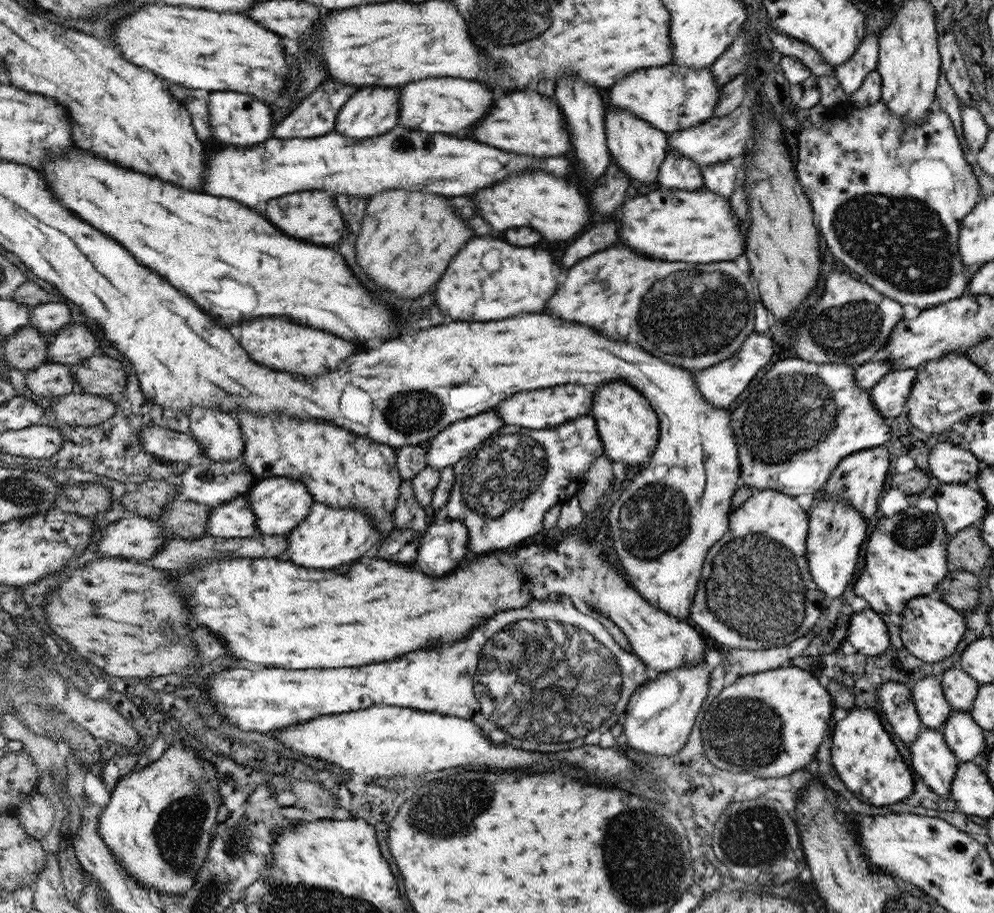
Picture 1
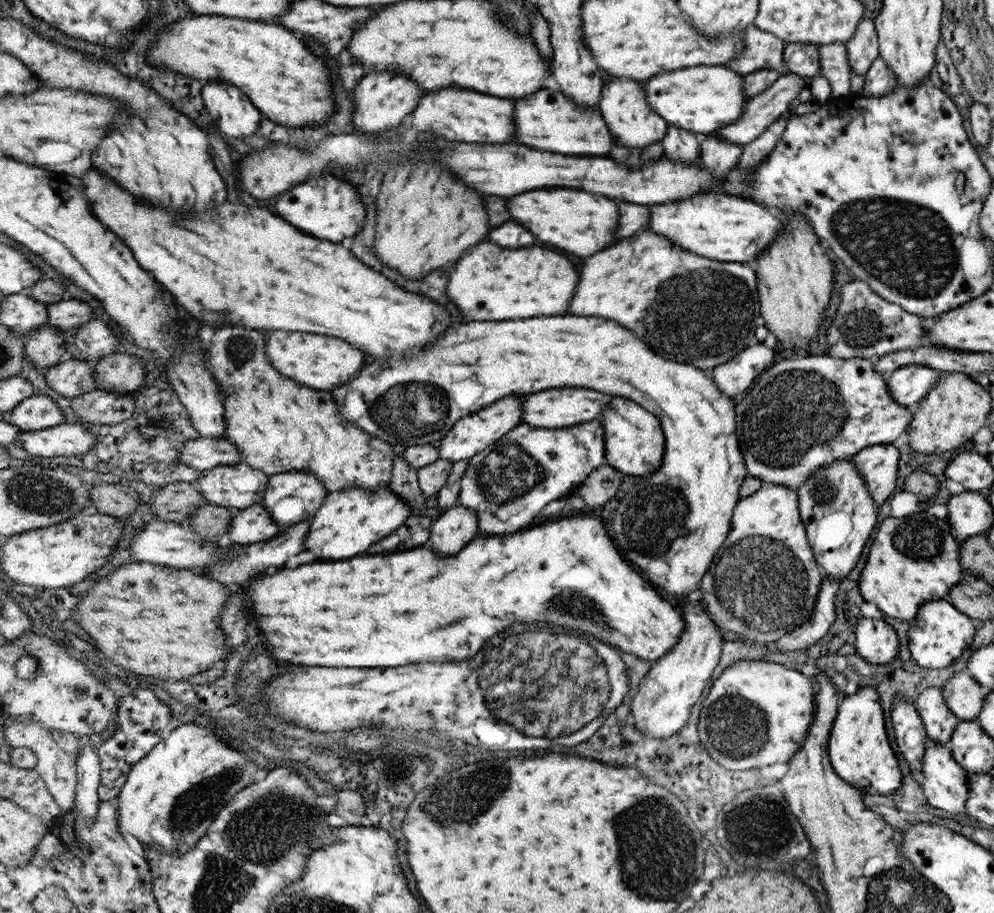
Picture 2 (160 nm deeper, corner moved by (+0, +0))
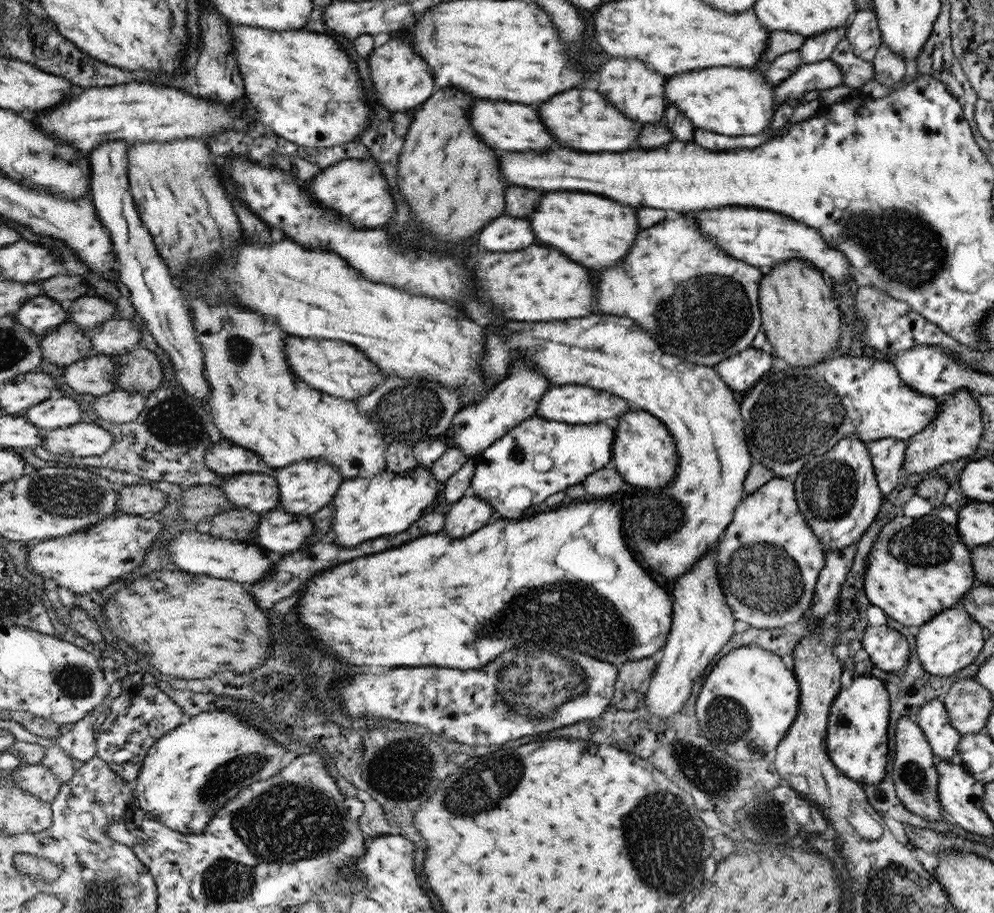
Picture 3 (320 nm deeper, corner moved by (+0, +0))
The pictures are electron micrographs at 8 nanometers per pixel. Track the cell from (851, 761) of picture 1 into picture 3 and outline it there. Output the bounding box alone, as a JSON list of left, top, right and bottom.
[828,676,890,784]

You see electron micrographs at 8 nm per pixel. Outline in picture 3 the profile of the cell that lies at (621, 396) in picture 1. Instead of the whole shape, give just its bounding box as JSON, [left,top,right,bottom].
[613,411,679,488]

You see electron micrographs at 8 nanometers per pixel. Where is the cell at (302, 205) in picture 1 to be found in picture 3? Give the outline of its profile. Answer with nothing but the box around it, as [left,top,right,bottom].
[309,160,396,228]

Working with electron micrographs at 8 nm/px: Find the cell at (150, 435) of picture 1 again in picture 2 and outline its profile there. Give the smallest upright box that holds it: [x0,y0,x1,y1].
[180,437,240,472]

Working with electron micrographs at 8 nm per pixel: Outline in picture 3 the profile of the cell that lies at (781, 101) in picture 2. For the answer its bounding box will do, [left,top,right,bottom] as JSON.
[775,58,843,108]

